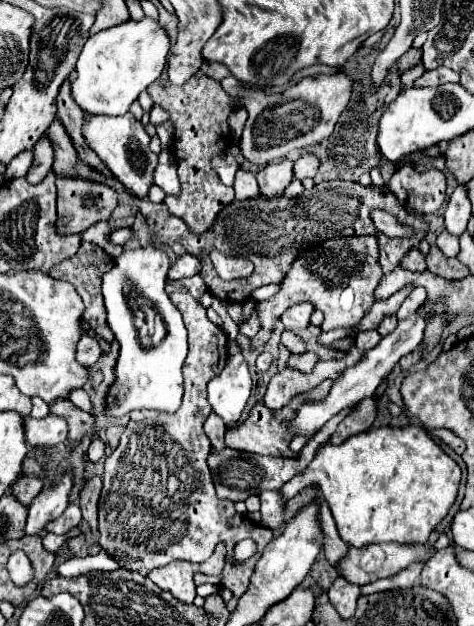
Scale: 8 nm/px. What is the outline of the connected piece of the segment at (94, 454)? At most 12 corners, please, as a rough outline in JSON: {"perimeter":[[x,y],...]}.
{"perimeter":[[98,436],[86,452],[88,462],[96,464],[104,456],[104,442]]}

